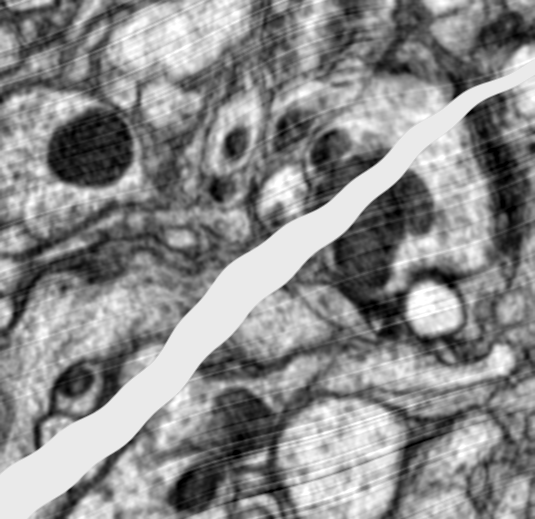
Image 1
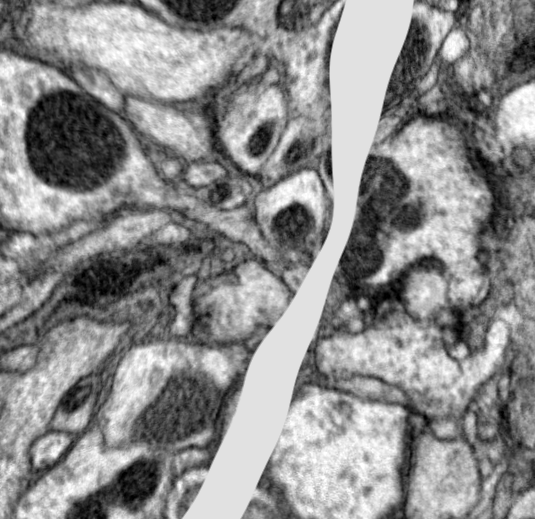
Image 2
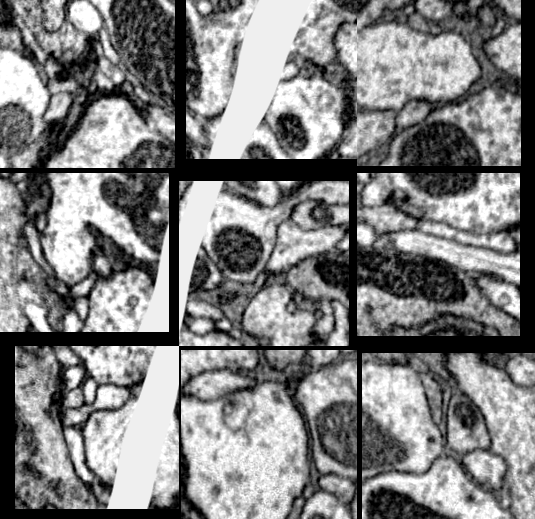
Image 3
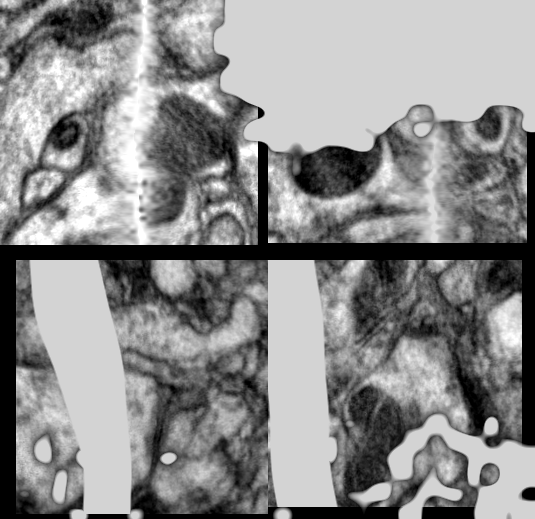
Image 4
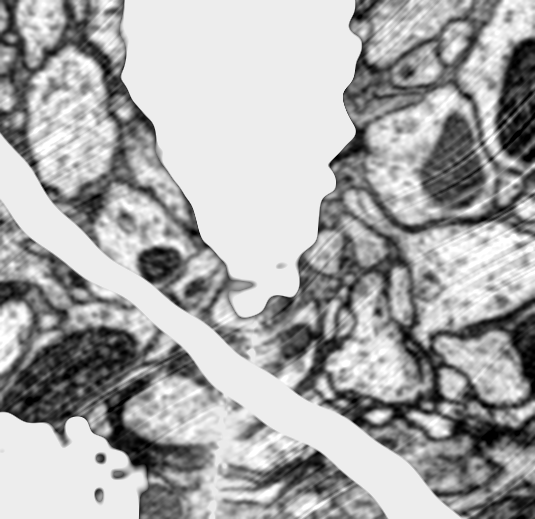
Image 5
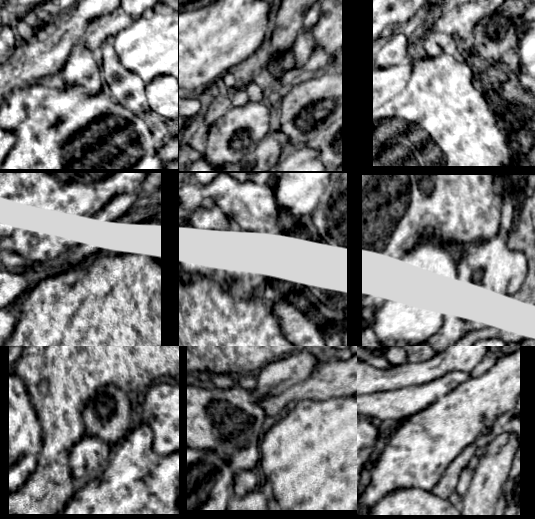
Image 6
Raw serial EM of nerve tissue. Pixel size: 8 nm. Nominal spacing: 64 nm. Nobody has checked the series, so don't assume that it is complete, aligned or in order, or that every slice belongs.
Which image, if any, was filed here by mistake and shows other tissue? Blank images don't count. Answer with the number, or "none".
none

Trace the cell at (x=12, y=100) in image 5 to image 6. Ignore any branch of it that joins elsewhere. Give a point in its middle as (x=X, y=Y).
(x=134, y=3)

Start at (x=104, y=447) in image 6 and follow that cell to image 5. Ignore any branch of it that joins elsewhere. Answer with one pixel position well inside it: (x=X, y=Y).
(x=457, y=38)

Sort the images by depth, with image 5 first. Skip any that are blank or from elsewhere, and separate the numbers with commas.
5, 3, 2, 4, 1, 6

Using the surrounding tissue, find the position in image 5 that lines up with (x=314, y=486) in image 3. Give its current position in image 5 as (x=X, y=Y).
(x=505, y=217)

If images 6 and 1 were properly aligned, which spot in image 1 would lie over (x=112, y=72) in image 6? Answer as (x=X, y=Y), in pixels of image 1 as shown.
(x=108, y=70)

